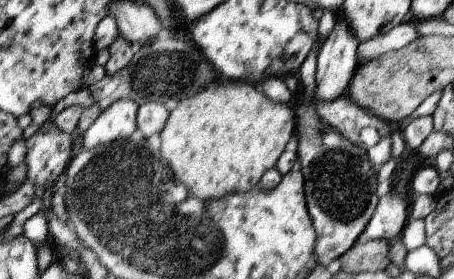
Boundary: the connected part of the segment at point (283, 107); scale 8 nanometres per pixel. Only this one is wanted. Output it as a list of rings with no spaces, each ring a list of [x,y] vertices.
[[[223,78],[219,81],[214,82],[208,87],[204,87],[200,93],[192,95],[182,99],[178,103],[172,112],[169,113],[168,121],[164,125],[164,129],[160,133],[160,139],[162,140],[161,153],[164,160],[169,164],[171,168],[172,176],[176,183],[183,183],[186,187],[186,192],[184,195],[194,196],[200,200],[206,201],[206,199],[222,199],[224,195],[228,193],[246,193],[246,191],[254,190],[259,186],[259,182],[262,180],[264,173],[268,172],[268,169],[275,167],[279,162],[279,158],[283,156],[286,151],[287,145],[291,142],[295,127],[297,127],[298,122],[296,120],[296,115],[292,112],[292,109],[288,107],[287,103],[279,103],[276,101],[271,101],[266,94],[260,89],[257,84],[249,84],[243,81],[230,81],[224,80]]]

